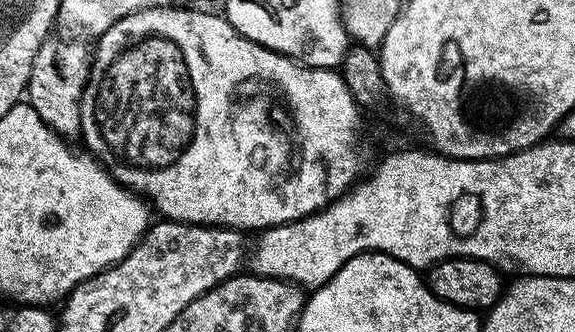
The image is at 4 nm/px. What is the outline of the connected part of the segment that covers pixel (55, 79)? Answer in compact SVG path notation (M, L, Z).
M48 37L41 45L37 57L33 57L33 73L29 73L26 102L31 104L32 109L64 140L80 134L81 125L81 101L83 90L87 84L87 78L91 76L91 59L89 47L78 43L75 39L55 39Z

